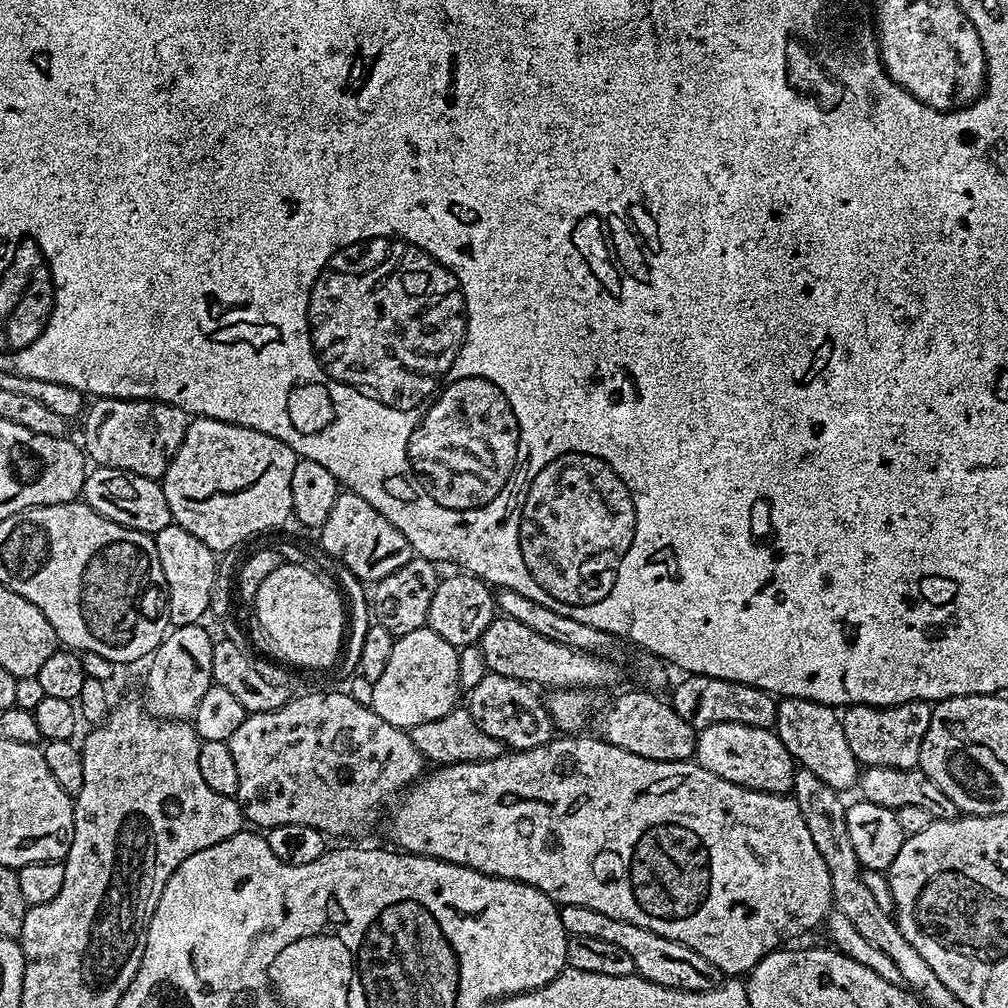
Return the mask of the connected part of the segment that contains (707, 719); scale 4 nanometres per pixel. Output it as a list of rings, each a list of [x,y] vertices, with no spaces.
[[[685,675],[671,689],[670,703],[674,714],[682,718],[691,728],[697,730],[721,724],[722,722],[734,722],[742,726],[754,726],[755,728],[775,729],[777,697],[771,692],[762,690],[758,686],[750,686],[742,682],[734,682],[726,678],[714,678],[713,676]]]

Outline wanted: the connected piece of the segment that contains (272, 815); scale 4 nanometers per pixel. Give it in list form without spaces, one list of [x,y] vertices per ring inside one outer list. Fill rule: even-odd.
[[[340,690],[340,692],[312,692],[309,696],[298,697],[297,700],[288,698],[285,699],[281,708],[245,715],[242,726],[238,726],[238,730],[234,730],[234,734],[228,739],[227,744],[230,746],[230,754],[234,754],[234,763],[238,769],[238,790],[234,799],[239,804],[240,811],[244,813],[245,821],[260,830],[290,826],[291,823],[296,823],[308,824],[310,827],[317,828],[328,838],[332,838],[332,836],[360,836],[379,818],[384,803],[391,796],[397,795],[396,797],[399,797],[405,789],[415,784],[426,772],[425,758],[422,754],[418,754],[418,746],[414,746],[411,735],[405,729],[390,726],[390,722],[378,718],[378,714],[374,714],[369,705],[354,702],[354,698],[350,698],[347,691],[344,690]]]

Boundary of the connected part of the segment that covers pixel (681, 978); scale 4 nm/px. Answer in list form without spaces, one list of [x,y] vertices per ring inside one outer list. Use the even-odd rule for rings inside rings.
[[[561,904],[559,909],[562,926],[568,931],[569,937],[577,935],[600,938],[622,946],[634,962],[635,975],[641,976],[643,980],[649,980],[663,988],[680,988],[684,992],[705,992],[717,988],[722,983],[722,973],[718,970],[718,966],[714,966],[714,962],[706,962],[706,958],[690,950],[690,946],[679,944],[670,938],[662,938],[662,934],[654,934],[642,926],[634,926],[634,922],[598,914],[598,910],[590,910],[586,906]]]

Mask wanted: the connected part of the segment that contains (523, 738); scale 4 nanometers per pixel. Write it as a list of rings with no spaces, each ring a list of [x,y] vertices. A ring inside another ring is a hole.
[[[485,671],[482,682],[478,682],[478,686],[474,686],[467,693],[466,707],[474,722],[478,722],[478,727],[485,734],[490,734],[490,738],[498,738],[498,742],[502,742],[505,749],[533,748],[542,746],[554,736],[554,725],[547,703],[539,694],[541,695],[533,685],[522,680]]]

